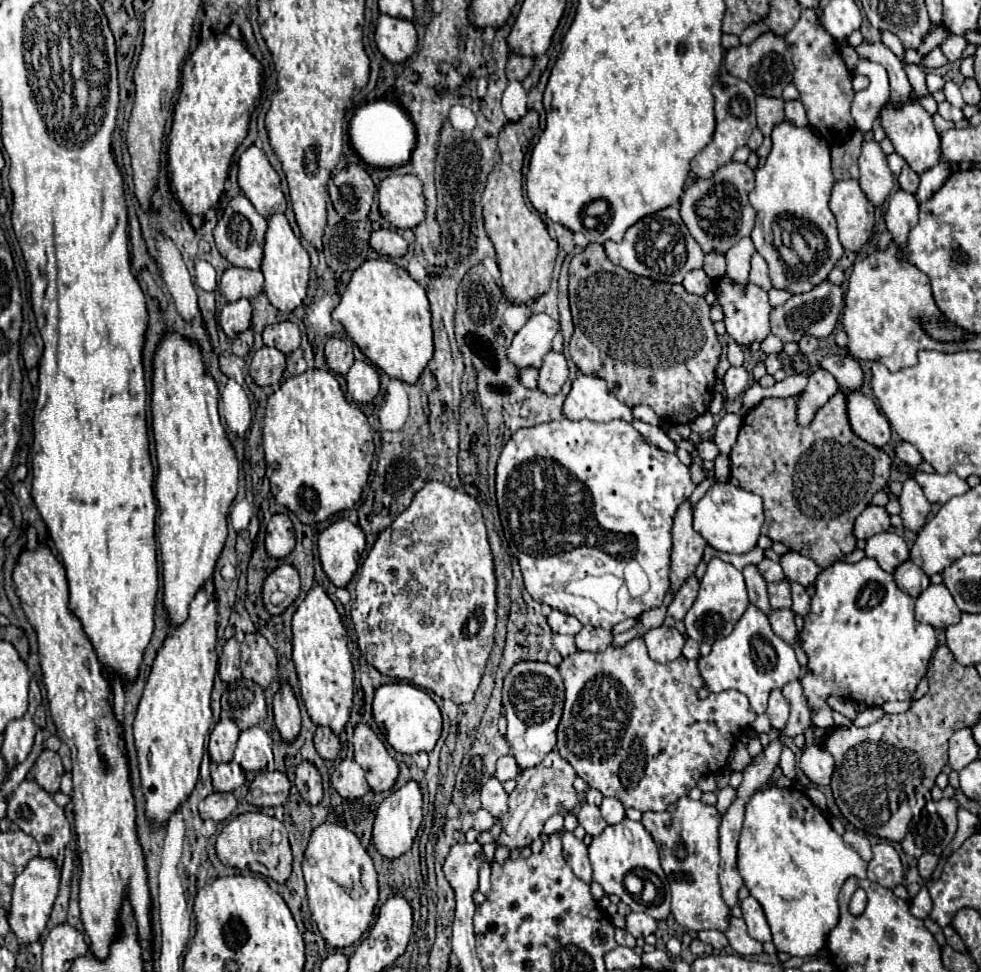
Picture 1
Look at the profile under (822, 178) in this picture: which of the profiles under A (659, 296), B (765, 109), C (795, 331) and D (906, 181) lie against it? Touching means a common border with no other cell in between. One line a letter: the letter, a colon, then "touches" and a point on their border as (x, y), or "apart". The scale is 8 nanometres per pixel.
A: apart
B: touches (775, 126)
C: touches (809, 290)
D: apart

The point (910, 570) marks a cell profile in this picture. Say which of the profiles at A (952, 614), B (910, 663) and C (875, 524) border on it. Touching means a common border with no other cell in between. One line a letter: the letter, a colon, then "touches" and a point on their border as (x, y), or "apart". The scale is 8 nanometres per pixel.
A: touches (923, 591)
B: touches (901, 590)
C: apart

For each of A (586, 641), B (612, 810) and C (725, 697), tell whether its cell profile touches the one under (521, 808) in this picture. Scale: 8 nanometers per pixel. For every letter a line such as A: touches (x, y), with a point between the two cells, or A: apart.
A: apart
B: apart
C: touches (567, 761)

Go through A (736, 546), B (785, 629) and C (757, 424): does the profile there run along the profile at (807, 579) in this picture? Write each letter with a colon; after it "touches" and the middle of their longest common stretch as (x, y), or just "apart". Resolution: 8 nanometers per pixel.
A: apart
B: apart
C: touches (808, 557)

